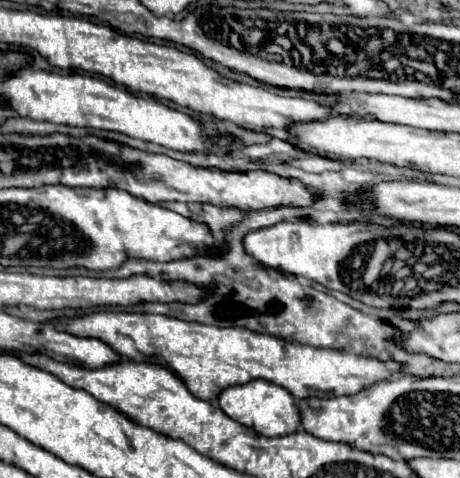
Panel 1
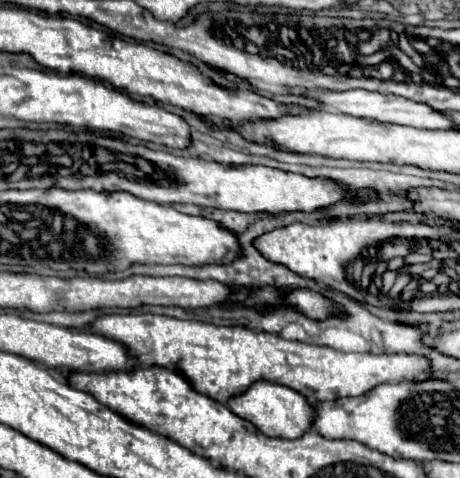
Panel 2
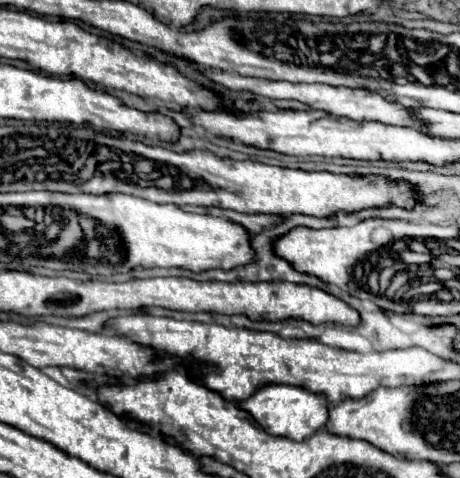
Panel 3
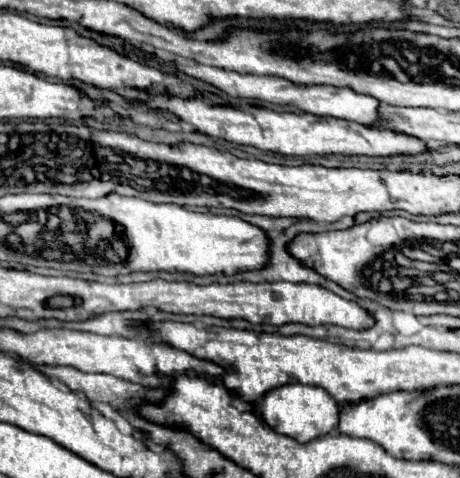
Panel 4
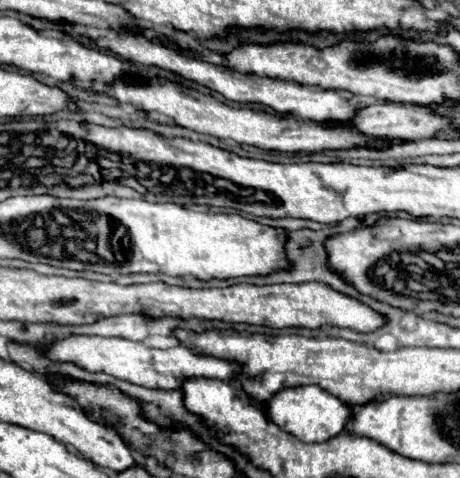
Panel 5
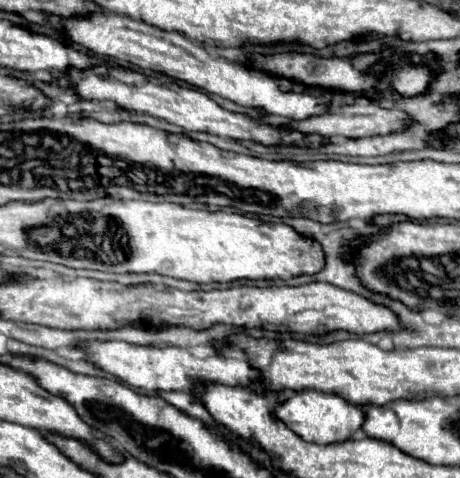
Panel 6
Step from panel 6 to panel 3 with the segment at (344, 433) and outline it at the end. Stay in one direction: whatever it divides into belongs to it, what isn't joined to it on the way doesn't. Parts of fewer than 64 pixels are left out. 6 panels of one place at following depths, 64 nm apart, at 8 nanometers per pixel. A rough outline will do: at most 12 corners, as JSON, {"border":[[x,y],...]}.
{"border":[[286,384],[240,402],[268,434],[312,436],[328,420],[324,396]]}

